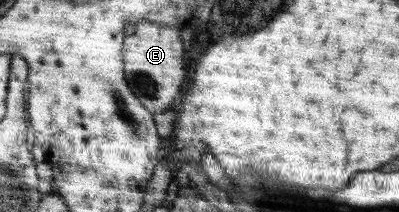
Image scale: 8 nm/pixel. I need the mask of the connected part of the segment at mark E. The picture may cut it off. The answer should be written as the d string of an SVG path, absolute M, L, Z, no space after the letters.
M150 21L136 23L136 32L125 38L123 57L125 77L130 77L130 87L140 101L146 101L150 113L165 113L172 101L178 97L184 79L186 79L186 61L184 61L184 44L178 26L164 27Z

